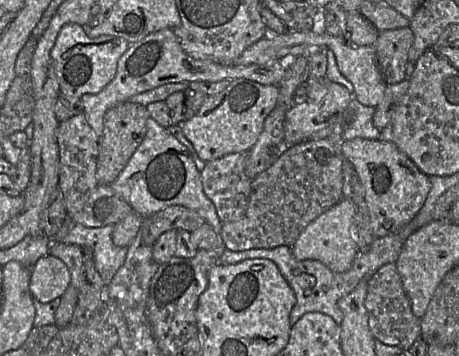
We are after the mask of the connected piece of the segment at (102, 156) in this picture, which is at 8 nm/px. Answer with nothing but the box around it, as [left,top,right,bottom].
[97,101,149,184]

